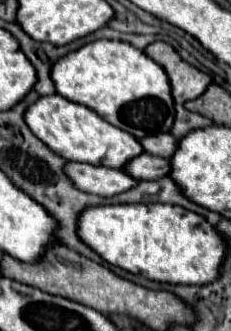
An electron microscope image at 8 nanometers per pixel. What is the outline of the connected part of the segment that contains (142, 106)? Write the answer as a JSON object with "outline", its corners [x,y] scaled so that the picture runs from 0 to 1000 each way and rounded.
{"outline":[[[411,121],[394,133],[368,133],[359,145],[299,157],[290,169],[255,175],[221,211],[221,236],[238,248],[238,266],[264,290],[290,302],[368,314],[403,326],[420,344],[437,344],[463,369],[481,369],[506,387],[532,387],[567,399],[584,417],[628,417],[697,399],[732,399],[758,356],[758,314],[740,290],[740,254],[723,236],[723,218],[697,193],[654,181],[619,151],[567,139],[558,127],[524,121]]]}

